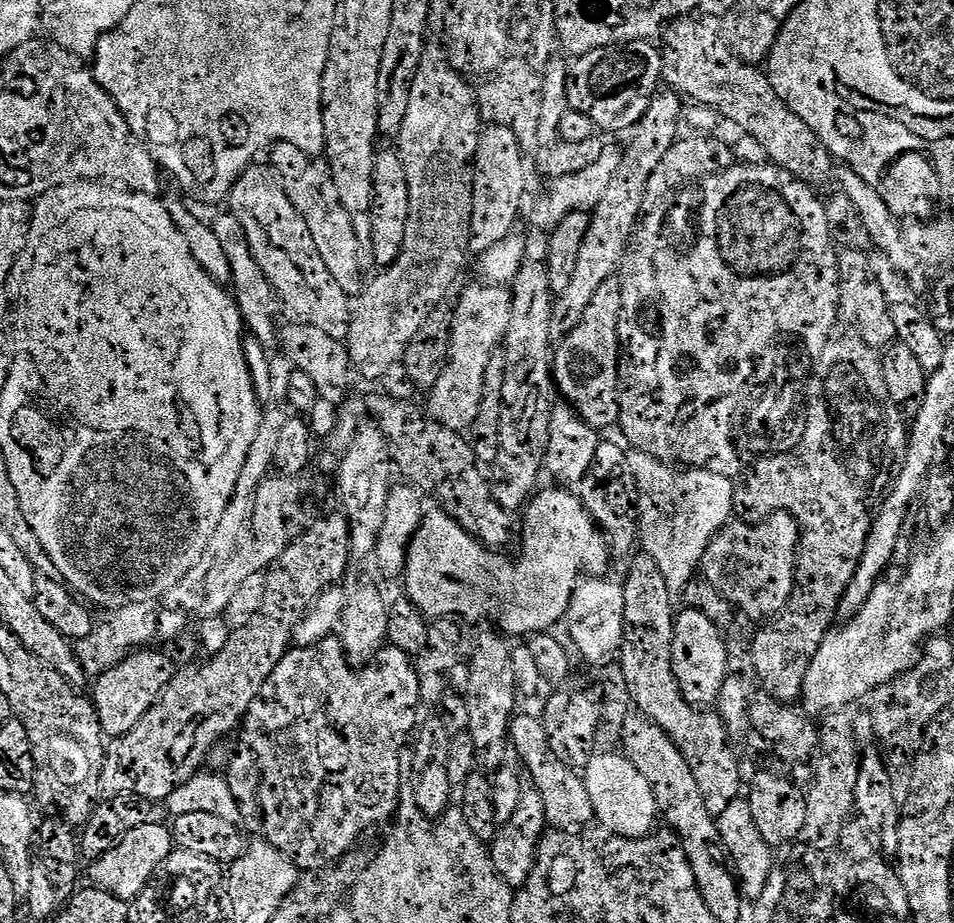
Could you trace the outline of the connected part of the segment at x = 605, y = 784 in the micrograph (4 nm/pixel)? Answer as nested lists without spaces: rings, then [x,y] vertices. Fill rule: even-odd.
[[[593,753],[582,770],[582,777],[592,802],[593,817],[606,830],[607,835],[641,840],[657,827],[658,811],[654,790],[623,753]]]

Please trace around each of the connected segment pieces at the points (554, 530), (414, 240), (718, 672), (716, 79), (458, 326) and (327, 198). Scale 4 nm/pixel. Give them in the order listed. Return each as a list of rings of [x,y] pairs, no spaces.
[[[560,486],[551,487],[537,491],[523,513],[524,545],[516,564],[485,547],[447,512],[435,510],[425,515],[422,523],[432,532],[432,545],[424,576],[424,600],[436,608],[436,618],[484,620],[496,612],[495,606],[484,600],[492,596],[500,607],[499,631],[509,637],[528,638],[555,629],[555,624],[565,619],[572,591],[581,577],[605,575],[610,549],[604,532],[584,509],[579,495]]]
[[[425,47],[418,56],[418,70],[410,90],[410,106],[406,106],[406,118],[400,127],[398,155],[404,173],[410,206],[404,227],[404,241],[395,262],[387,265],[376,281],[367,285],[354,315],[347,325],[348,357],[355,371],[368,380],[384,376],[388,368],[401,363],[408,343],[414,334],[421,332],[422,322],[436,307],[445,303],[452,283],[464,268],[464,259],[470,256],[468,243],[472,237],[472,215],[474,214],[474,186],[476,185],[476,151],[480,145],[482,121],[476,105],[476,92],[469,81],[461,76],[448,59],[443,47]]]
[[[688,608],[676,616],[676,629],[672,643],[672,665],[678,686],[693,706],[712,706],[720,699],[726,678],[726,646],[721,629],[706,618],[699,608]]]
[[[685,18],[673,23],[671,27],[663,33],[662,57],[664,59],[664,75],[662,77],[665,85],[669,84],[673,93],[687,98],[689,101],[698,104],[709,104],[715,112],[719,112],[725,121],[737,124],[744,132],[749,132],[758,143],[764,147],[764,152],[769,161],[777,168],[786,170],[794,174],[804,184],[821,186],[828,179],[833,179],[834,157],[828,153],[828,147],[821,142],[818,134],[810,130],[810,126],[774,90],[771,80],[768,79],[767,71],[761,70],[755,64],[748,64],[741,60],[727,43],[722,39],[721,33],[711,28],[708,24],[699,24],[696,18]]]
[[[483,286],[484,288],[468,288],[460,305],[454,308],[454,319],[450,325],[450,343],[446,353],[447,368],[438,378],[438,382],[431,385],[432,412],[431,415],[448,428],[457,430],[471,429],[474,418],[478,418],[478,406],[482,402],[482,386],[486,378],[486,366],[490,366],[490,358],[503,345],[508,335],[510,318],[512,317],[512,293],[504,286]]]
[[[281,142],[271,149],[270,155],[272,155],[270,164],[275,175],[280,177],[286,194],[302,214],[306,226],[310,226],[314,246],[318,246],[318,254],[322,254],[322,262],[326,262],[326,270],[330,270],[334,282],[342,286],[348,297],[359,297],[366,288],[364,272],[360,269],[362,245],[358,242],[350,214],[346,214],[329,173],[324,170],[315,172],[312,168],[304,168],[304,163],[309,163],[310,158],[293,144]]]

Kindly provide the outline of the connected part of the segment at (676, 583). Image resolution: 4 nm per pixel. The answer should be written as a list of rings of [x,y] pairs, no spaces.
[[[639,450],[631,453],[632,470],[637,478],[640,491],[639,506],[639,543],[646,551],[647,559],[658,562],[658,570],[662,570],[662,578],[666,578],[666,590],[674,598],[683,597],[684,587],[697,579],[701,571],[708,543],[716,537],[716,533],[733,519],[732,503],[736,489],[733,477],[714,474],[705,468],[688,468],[677,470],[655,456]]]

